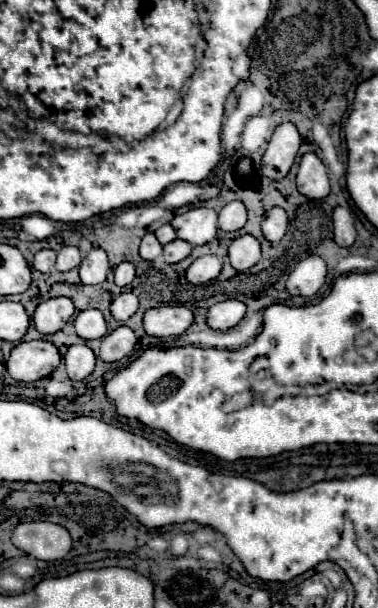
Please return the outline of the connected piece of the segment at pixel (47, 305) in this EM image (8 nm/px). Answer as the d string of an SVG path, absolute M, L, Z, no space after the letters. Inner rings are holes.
M49 298L41 302L33 314L33 322L41 334L59 332L73 316L75 306L69 298Z

